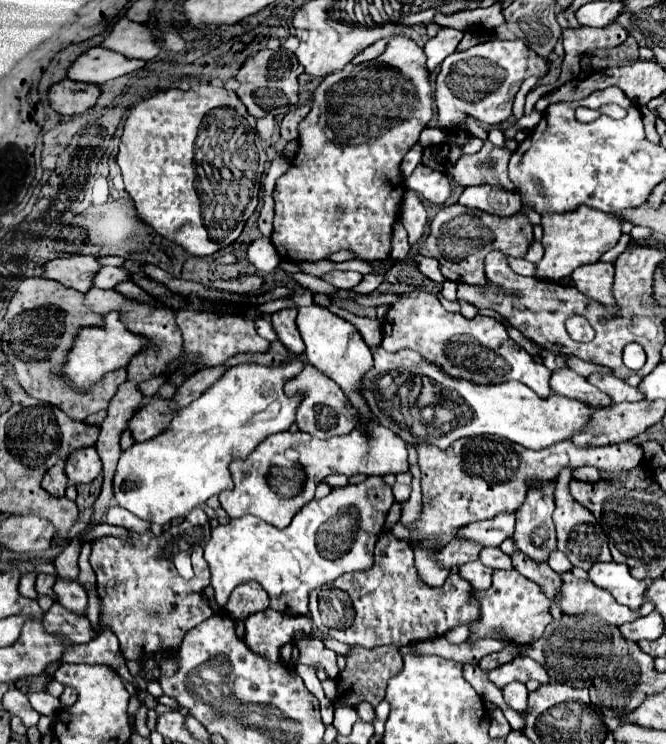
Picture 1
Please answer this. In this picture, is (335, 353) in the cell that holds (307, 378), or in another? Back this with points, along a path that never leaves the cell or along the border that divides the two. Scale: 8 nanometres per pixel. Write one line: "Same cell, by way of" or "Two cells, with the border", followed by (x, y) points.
Two cells, with the border (306, 361), (313, 364), (318, 371), (323, 372), (334, 383), (337, 383), (346, 397)

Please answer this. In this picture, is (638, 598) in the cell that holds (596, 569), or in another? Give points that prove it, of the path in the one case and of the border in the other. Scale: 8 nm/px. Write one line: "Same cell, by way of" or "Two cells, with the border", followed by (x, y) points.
Same cell, by way of (596, 577), (633, 591), (637, 599)

